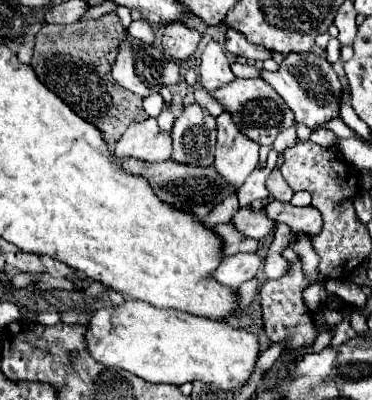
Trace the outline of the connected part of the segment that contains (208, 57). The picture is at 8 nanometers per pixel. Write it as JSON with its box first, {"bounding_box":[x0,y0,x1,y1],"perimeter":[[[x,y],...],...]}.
{"bounding_box":[198,41,236,93],"perimeter":[[[216,41],[206,43],[202,59],[200,59],[198,73],[200,73],[200,85],[210,93],[236,79],[222,47]]]}

